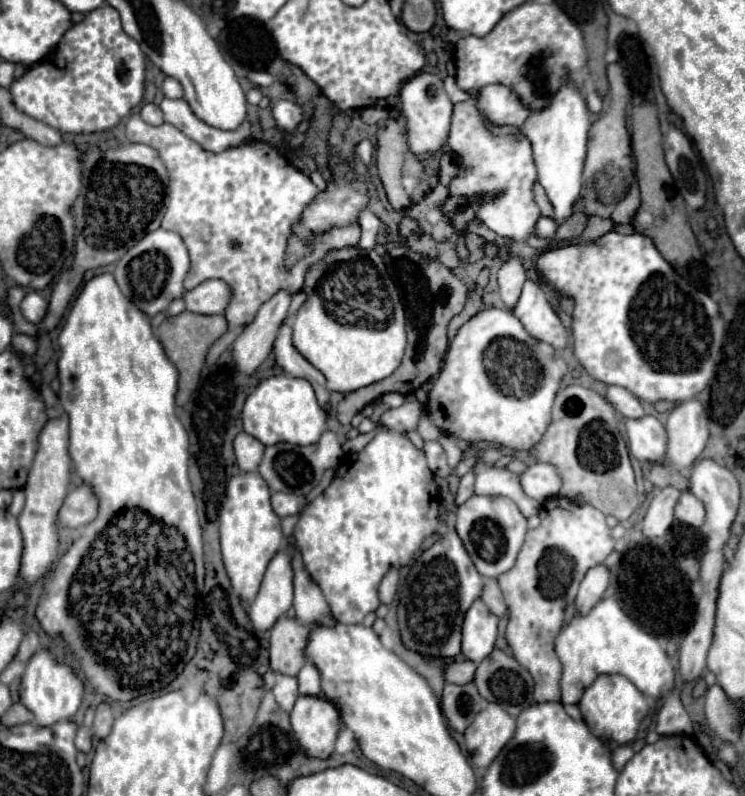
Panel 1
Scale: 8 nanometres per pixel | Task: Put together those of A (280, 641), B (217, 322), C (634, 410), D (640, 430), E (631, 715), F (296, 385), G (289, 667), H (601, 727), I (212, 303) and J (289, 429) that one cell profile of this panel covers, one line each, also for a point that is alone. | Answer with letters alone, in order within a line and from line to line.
A G
B
C
D
E H
F J
I

